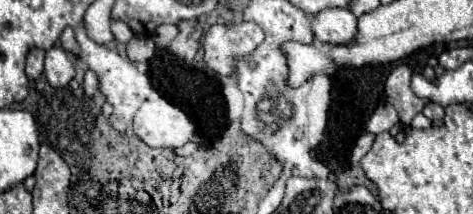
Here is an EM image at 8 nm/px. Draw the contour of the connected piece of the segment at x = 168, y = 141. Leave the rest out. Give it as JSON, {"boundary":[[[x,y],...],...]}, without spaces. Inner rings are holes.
{"boundary":[[[159,97],[141,105],[133,119],[133,131],[149,147],[177,149],[195,137],[197,123],[183,107]]]}

